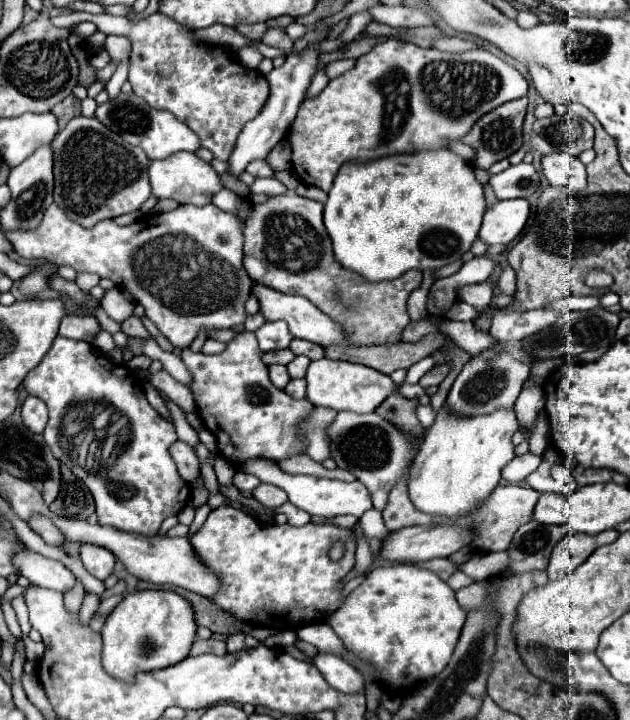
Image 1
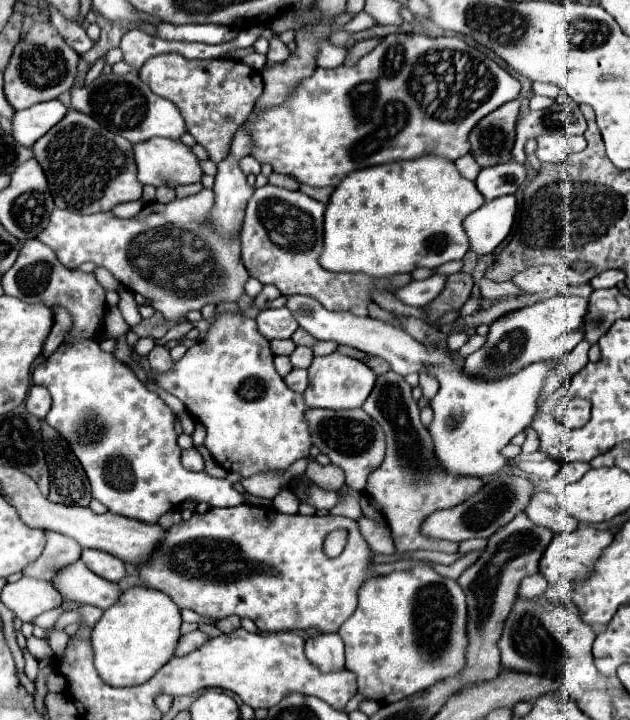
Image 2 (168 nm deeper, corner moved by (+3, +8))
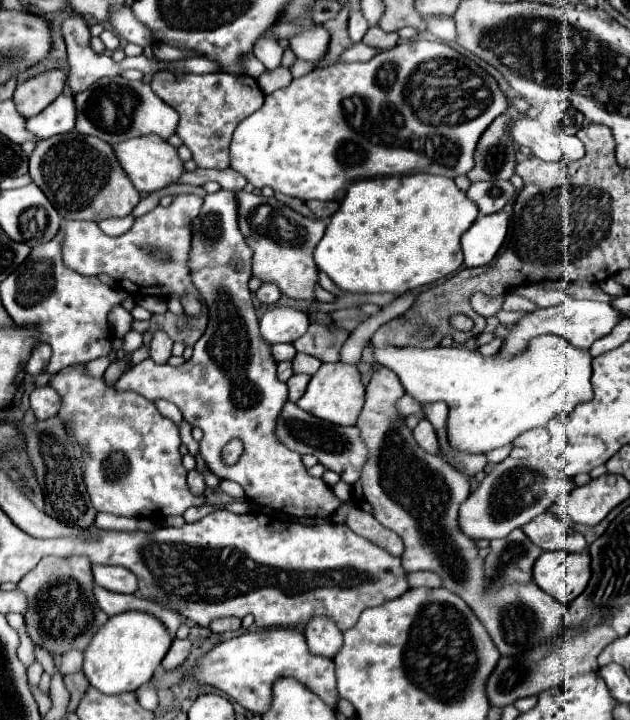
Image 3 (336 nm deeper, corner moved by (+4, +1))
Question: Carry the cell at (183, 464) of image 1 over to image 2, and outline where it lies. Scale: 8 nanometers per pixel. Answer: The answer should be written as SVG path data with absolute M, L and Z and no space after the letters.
M196 448L182 452L182 464L190 472L204 472L204 458L198 454Z

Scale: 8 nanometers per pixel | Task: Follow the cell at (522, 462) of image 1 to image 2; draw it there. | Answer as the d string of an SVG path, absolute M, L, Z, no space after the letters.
M526 428L526 430L524 430L524 434L526 434L526 442L522 444L522 452L524 452L524 454L536 452L536 450L538 450L538 446L540 446L540 440L538 440L536 430L534 430L534 428Z

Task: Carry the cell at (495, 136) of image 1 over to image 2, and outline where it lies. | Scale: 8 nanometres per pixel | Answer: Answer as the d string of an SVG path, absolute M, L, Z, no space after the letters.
M512 100L500 106L496 112L488 114L470 132L472 156L476 158L480 168L504 164L510 160L510 152L516 138L518 108L520 108L520 102Z

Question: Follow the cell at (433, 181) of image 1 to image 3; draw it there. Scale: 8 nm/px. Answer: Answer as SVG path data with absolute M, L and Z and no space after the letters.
M417 173L393 175L353 181L347 189L339 209L331 215L323 239L315 249L315 263L325 271L331 281L351 293L395 293L401 295L409 289L423 287L445 279L463 265L463 251L459 245L461 235L477 219L477 207L467 199L453 179Z

